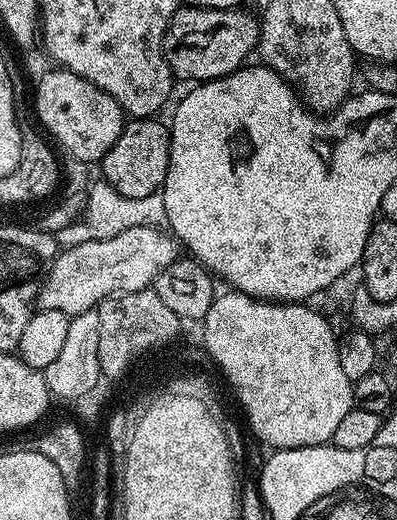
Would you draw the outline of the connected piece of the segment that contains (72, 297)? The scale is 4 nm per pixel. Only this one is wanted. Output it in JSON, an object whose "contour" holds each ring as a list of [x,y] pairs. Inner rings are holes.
{"contour":[[[132,226],[112,238],[63,247],[43,279],[37,307],[60,310],[71,317],[95,311],[109,296],[147,291],[154,279],[180,256],[178,241],[169,231],[162,230],[158,226]]]}

